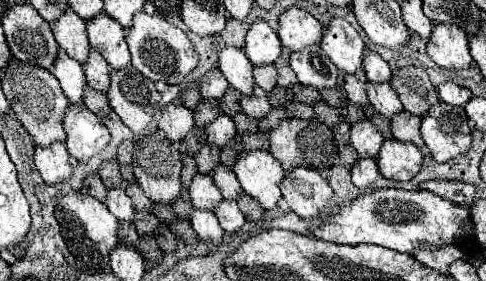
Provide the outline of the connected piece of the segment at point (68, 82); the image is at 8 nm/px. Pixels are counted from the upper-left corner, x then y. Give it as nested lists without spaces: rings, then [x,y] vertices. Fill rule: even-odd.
[[[59,48],[57,58],[53,62],[53,70],[51,74],[59,80],[63,94],[69,98],[71,104],[79,104],[83,102],[83,86],[85,86],[85,78],[83,78],[83,68],[77,60],[69,58],[65,50]]]

